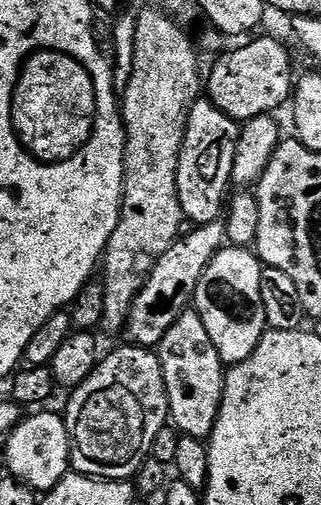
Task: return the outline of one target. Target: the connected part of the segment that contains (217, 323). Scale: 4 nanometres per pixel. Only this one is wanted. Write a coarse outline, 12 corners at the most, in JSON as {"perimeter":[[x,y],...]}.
{"perimeter":[[222,247],[195,311],[232,367],[267,332],[261,258]]}

